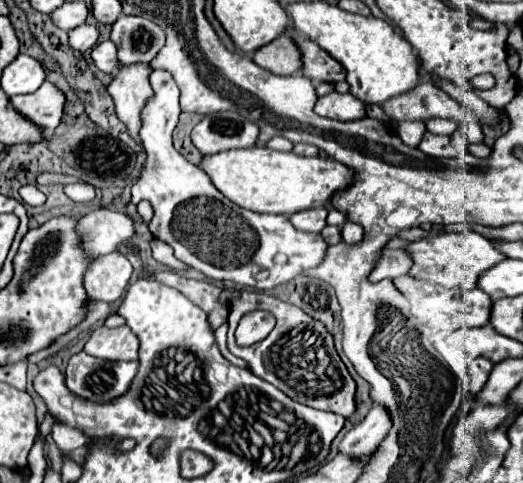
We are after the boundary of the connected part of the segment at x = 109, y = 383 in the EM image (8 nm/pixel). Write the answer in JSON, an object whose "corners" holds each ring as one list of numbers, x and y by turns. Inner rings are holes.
{"corners":[[81,351,69,359,69,365,65,371,65,383,67,383,67,389,75,393,77,397,103,405,103,403,111,403,113,399,125,395,135,375,137,375,135,361,129,361,129,363,127,361,105,361,105,359,97,359]]}

